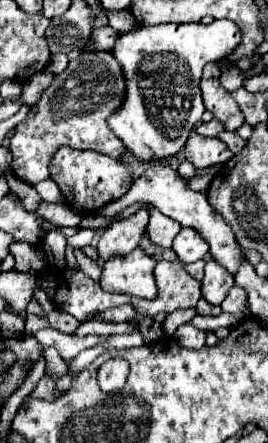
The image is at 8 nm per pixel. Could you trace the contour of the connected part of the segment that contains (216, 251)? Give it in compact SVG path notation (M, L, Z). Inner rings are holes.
M152 162L148 166L148 170L144 172L144 176L138 178L132 184L132 188L120 200L106 204L106 208L100 208L96 212L96 216L112 218L112 216L116 216L118 212L122 212L124 208L128 208L136 202L150 202L154 208L158 208L162 214L178 220L182 226L194 228L208 242L212 260L216 260L224 270L228 270L232 276L236 276L240 264L246 260L246 254L240 250L240 244L236 242L236 236L234 236L232 228L228 228L224 218L218 212L212 210L212 206L208 204L208 200L202 192L188 190L188 184L176 176L176 172L168 166L168 162ZM136 186L146 186L146 188L136 188Z

